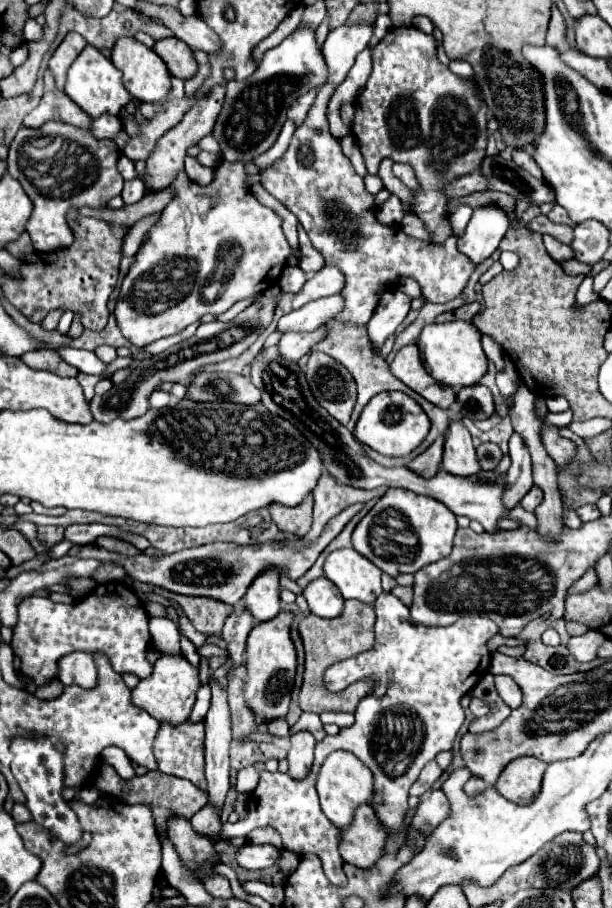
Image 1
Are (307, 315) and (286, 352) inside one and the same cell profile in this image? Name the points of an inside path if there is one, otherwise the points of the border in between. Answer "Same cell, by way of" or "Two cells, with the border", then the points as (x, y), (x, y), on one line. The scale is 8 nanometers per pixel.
Two cells, with the border (283, 334), (291, 331), (297, 333), (308, 333), (312, 330), (317, 330), (320, 326), (328, 325)

